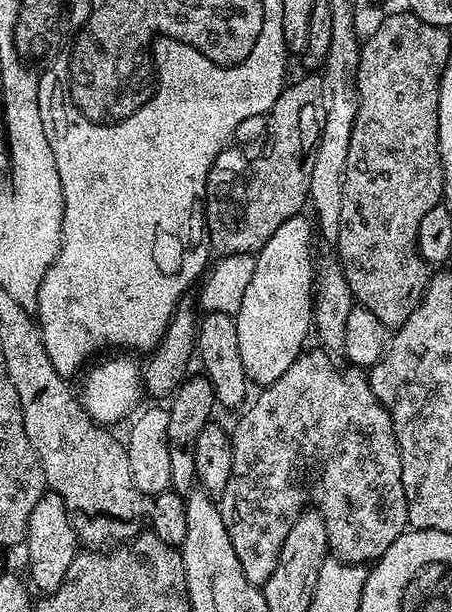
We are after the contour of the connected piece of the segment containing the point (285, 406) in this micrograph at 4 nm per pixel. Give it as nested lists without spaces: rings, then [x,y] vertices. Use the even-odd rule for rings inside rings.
[[[324,350],[309,351],[302,351],[295,362],[287,366],[287,374],[258,391],[261,393],[258,394],[257,401],[253,405],[250,403],[240,413],[241,421],[238,422],[237,429],[234,427],[231,432],[231,482],[227,482],[227,490],[220,494],[219,507],[223,526],[227,526],[227,538],[231,538],[231,546],[235,546],[239,566],[243,566],[247,582],[258,586],[264,586],[267,578],[271,578],[269,562],[274,562],[275,550],[281,549],[277,542],[269,542],[269,532],[283,534],[283,512],[291,510],[291,502],[299,498],[293,496],[295,490],[287,490],[289,484],[293,484],[293,478],[325,478],[323,484],[317,486],[317,501],[312,507],[320,512],[327,526],[329,550],[338,560],[362,566],[375,562],[384,554],[387,546],[391,546],[391,542],[395,542],[395,538],[402,536],[409,528],[401,451],[389,411],[381,405],[379,398],[375,398],[369,377],[362,369],[356,366],[336,368],[333,365],[334,357],[330,353]],[[255,442],[259,444],[259,450],[253,450]],[[253,454],[259,454],[261,462],[257,462],[257,470],[251,474],[247,470],[247,464],[251,458],[255,460]]]

